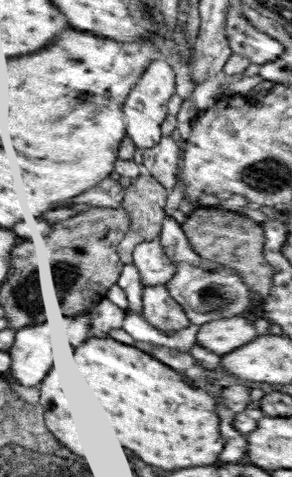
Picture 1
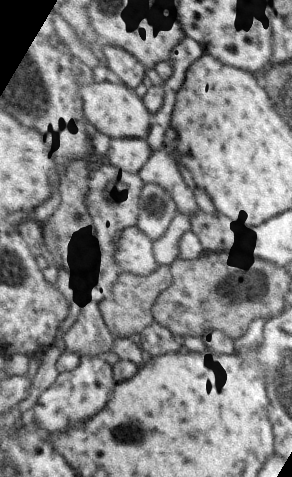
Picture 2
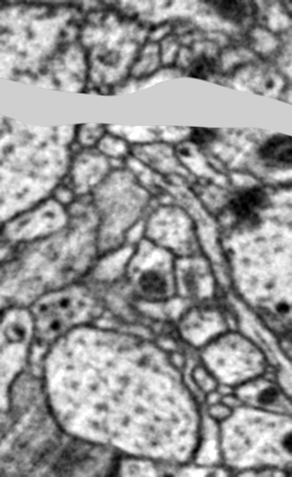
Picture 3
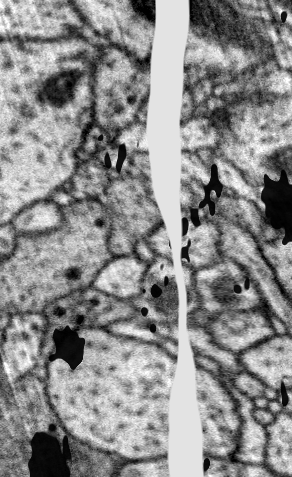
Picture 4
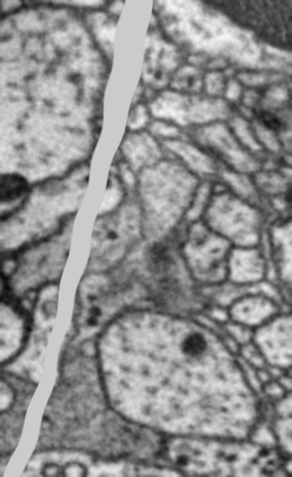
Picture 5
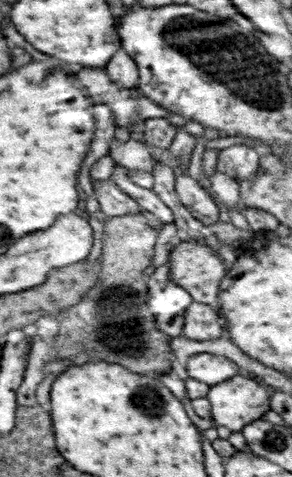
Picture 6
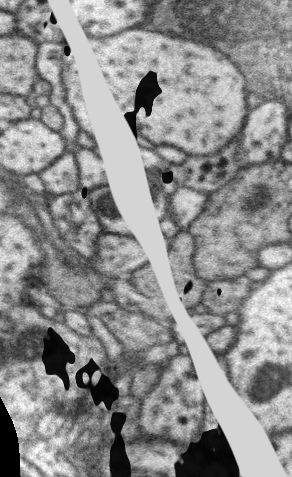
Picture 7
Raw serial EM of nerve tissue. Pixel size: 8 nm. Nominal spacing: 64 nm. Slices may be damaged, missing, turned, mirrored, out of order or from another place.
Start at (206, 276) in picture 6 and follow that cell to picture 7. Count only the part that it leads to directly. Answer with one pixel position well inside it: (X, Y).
(118, 255)

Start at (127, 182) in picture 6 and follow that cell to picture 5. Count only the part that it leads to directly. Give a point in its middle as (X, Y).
(201, 163)

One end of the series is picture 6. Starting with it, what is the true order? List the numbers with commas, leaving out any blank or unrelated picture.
6, 5, 3, 4, 7, 2, 1

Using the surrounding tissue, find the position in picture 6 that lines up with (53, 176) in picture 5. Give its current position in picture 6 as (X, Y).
(40, 227)

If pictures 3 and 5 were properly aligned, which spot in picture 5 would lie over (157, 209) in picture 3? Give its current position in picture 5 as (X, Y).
(211, 198)

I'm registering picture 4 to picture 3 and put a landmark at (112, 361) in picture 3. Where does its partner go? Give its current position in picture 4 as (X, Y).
(116, 368)

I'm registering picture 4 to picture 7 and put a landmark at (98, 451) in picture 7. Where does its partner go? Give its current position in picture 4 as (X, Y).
(224, 53)

